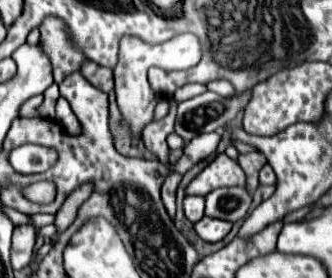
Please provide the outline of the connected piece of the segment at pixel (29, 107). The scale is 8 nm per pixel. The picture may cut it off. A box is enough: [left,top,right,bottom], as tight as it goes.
[20,97,42,119]

